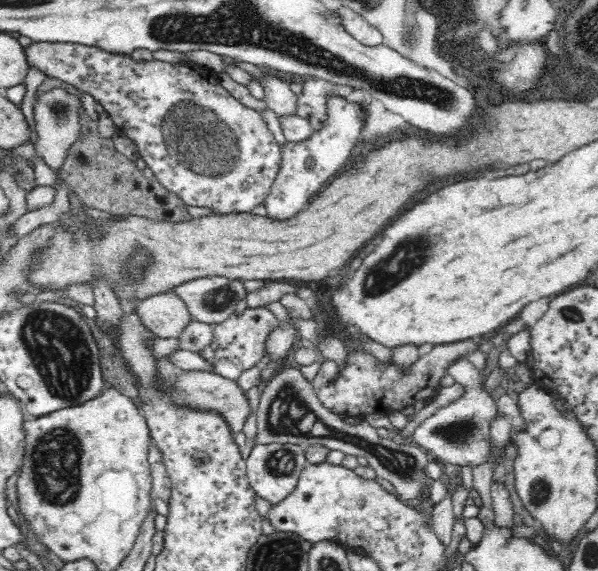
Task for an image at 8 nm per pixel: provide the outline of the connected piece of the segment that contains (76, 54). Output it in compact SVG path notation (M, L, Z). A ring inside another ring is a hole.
M33 41L29 46L22 47L22 51L28 68L35 68L41 74L45 74L46 77L71 84L77 90L83 90L93 95L96 102L102 104L108 116L111 117L113 127L123 131L123 134L135 144L139 156L145 160L149 170L153 171L154 179L159 182L160 187L183 204L193 206L193 208L209 210L213 215L242 215L250 214L251 210L261 206L267 200L267 196L270 195L275 180L279 176L279 172L281 172L282 147L275 141L275 136L269 130L269 126L267 126L263 116L259 115L259 112L254 109L239 103L231 93L224 89L220 84L217 73L200 66L175 65L159 62L154 59L145 62L135 62L129 56L113 56L98 48L81 46L79 44L40 43Z

